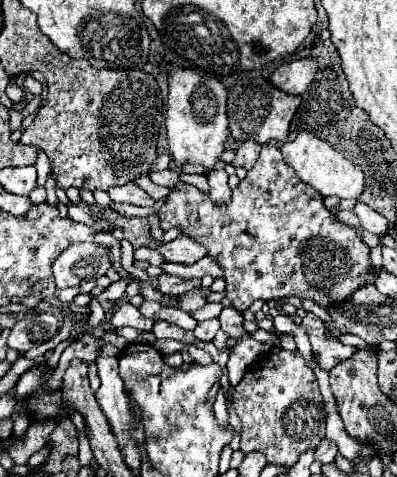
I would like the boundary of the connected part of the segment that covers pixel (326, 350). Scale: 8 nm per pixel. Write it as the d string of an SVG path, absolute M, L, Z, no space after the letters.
M306 313L306 317L302 319L302 327L312 343L312 353L316 357L320 369L324 369L324 371L330 371L342 359L350 359L350 355L354 355L354 351L358 351L356 347L348 347L348 345L342 345L340 341L336 341L332 337L332 333L326 329L324 321L318 319L314 313Z

